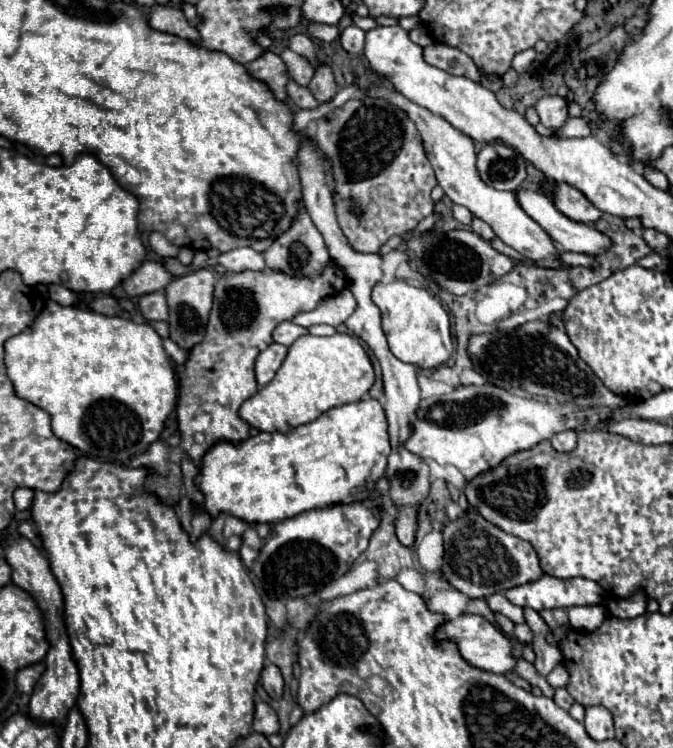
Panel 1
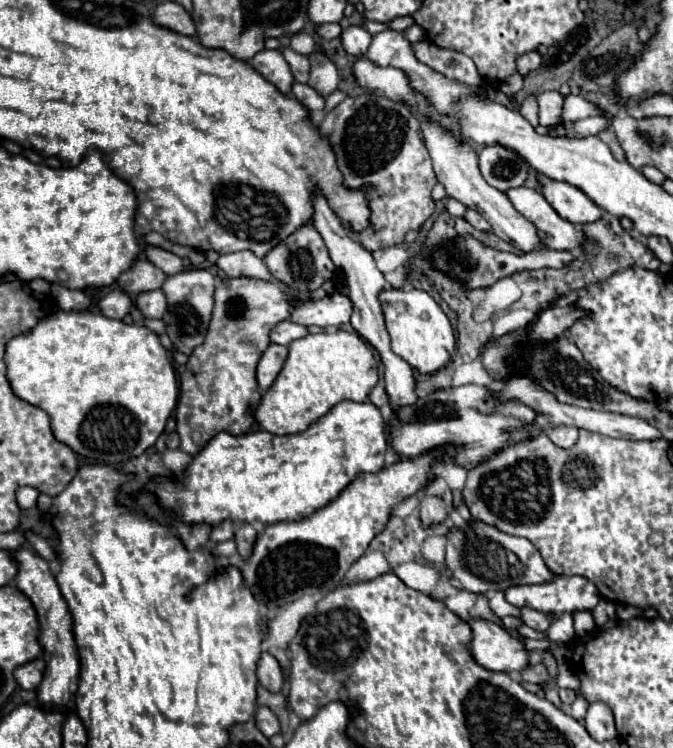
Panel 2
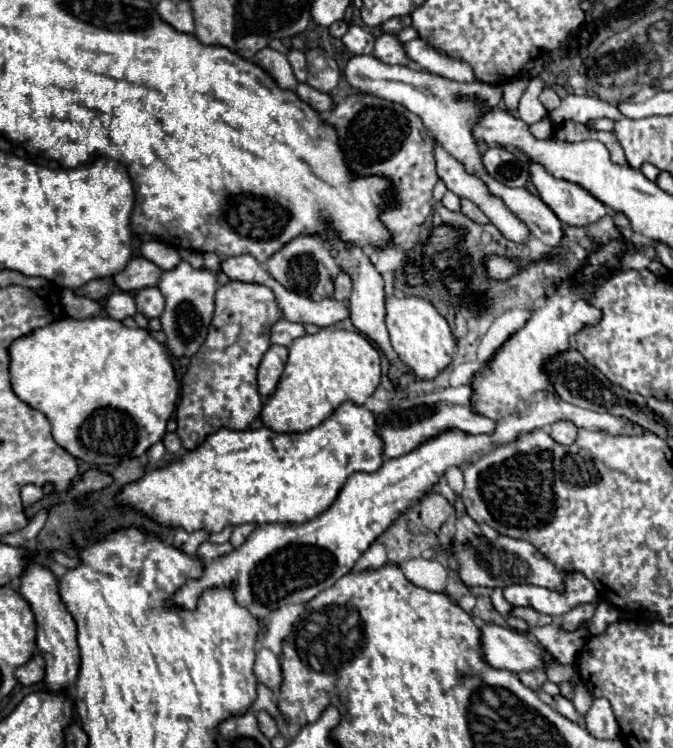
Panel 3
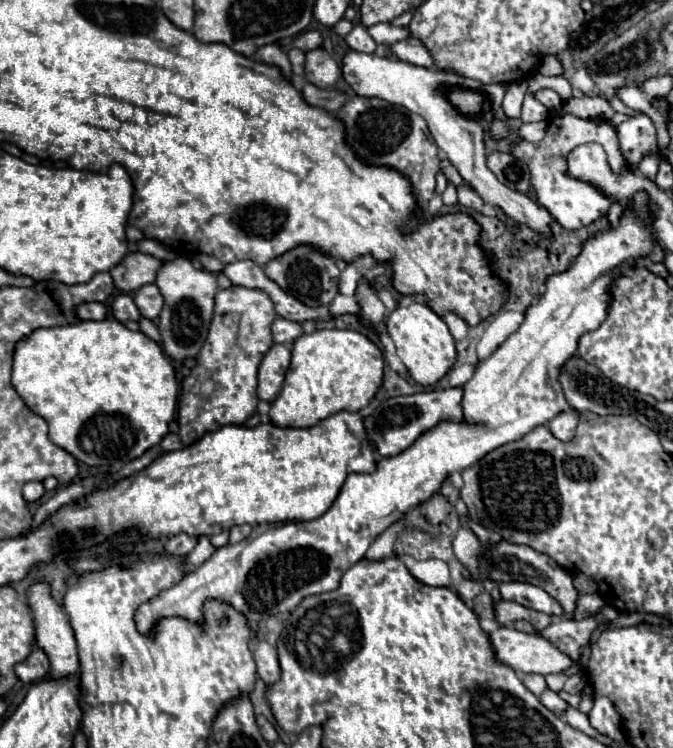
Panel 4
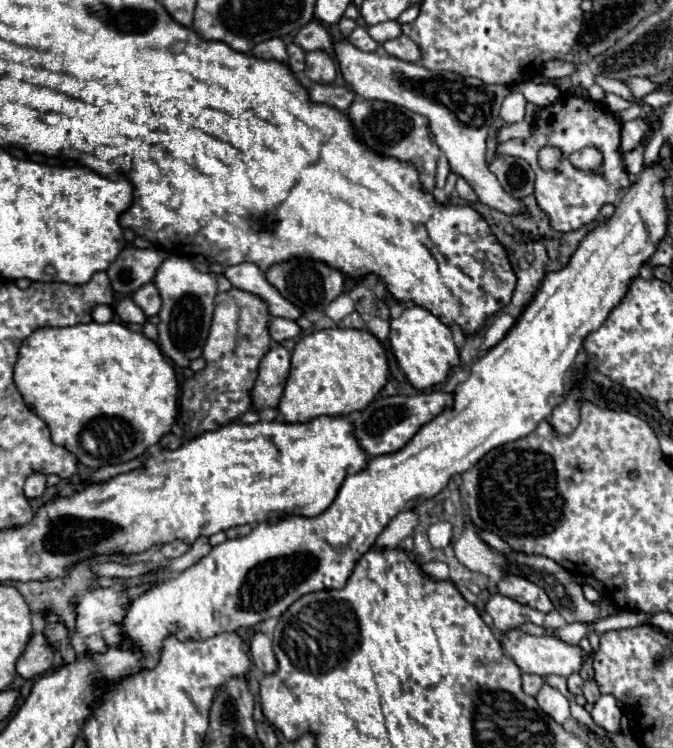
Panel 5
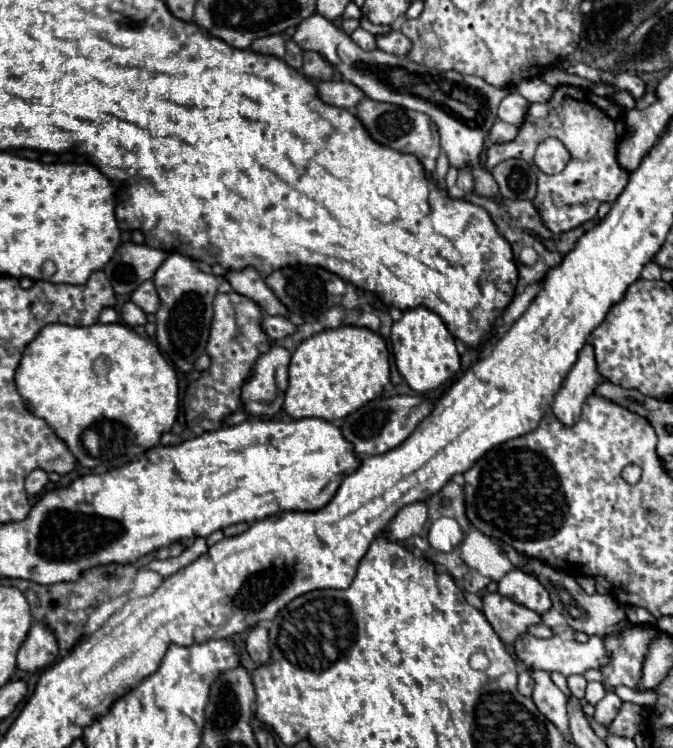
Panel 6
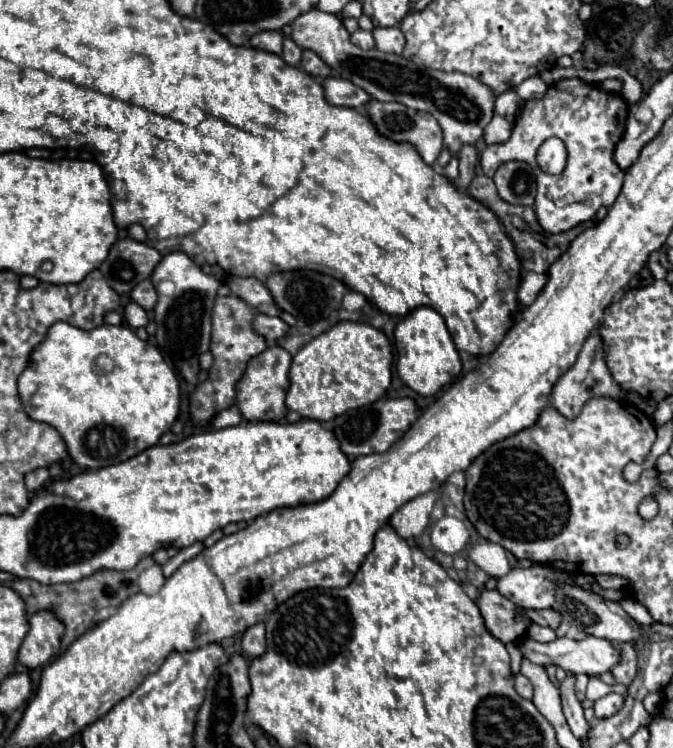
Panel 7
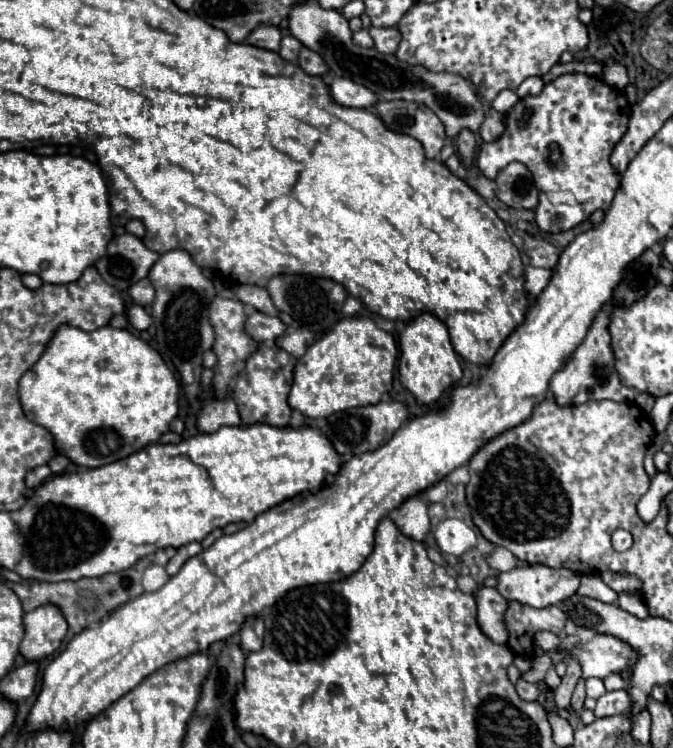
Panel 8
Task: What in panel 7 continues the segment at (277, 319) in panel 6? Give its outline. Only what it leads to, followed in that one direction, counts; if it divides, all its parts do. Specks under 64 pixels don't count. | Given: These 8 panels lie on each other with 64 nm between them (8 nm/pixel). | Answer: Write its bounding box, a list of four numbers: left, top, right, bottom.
[254,314,290,342]

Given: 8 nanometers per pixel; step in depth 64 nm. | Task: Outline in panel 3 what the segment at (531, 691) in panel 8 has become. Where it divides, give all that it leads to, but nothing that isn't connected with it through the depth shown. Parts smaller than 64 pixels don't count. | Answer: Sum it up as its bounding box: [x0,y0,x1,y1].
[518,670,546,690]

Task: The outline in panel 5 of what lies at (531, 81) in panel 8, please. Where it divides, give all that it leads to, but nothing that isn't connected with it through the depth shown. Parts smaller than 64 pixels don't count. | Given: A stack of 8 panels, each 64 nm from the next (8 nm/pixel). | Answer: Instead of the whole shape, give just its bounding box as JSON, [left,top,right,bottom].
[518,82,560,108]

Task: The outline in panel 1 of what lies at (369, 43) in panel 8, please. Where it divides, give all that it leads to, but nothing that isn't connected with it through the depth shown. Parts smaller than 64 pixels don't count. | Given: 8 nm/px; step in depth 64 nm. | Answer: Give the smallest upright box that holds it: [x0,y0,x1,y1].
[340,24,364,54]

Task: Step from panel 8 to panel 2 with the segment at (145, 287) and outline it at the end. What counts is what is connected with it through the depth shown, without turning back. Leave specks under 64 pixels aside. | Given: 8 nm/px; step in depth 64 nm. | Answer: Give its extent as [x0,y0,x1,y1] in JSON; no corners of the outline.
[136,290,166,318]

